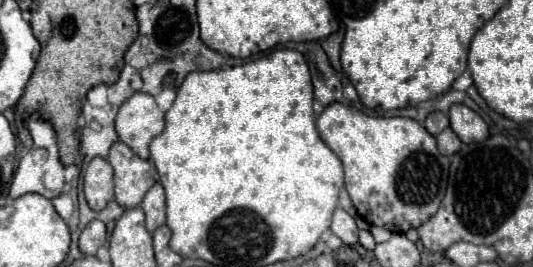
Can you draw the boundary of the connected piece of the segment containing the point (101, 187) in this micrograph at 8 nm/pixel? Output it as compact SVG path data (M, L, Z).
M94 158L84 174L84 196L92 210L102 210L114 198L114 172L107 158Z

